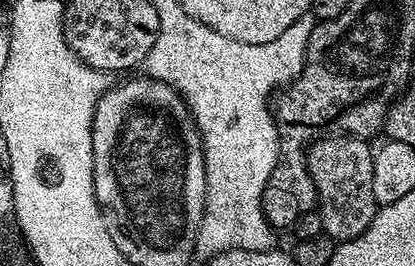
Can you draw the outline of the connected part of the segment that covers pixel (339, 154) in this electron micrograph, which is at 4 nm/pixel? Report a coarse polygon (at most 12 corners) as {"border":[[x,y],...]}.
{"border":[[326,134],[305,153],[322,230],[354,240],[378,213],[375,149]]}

